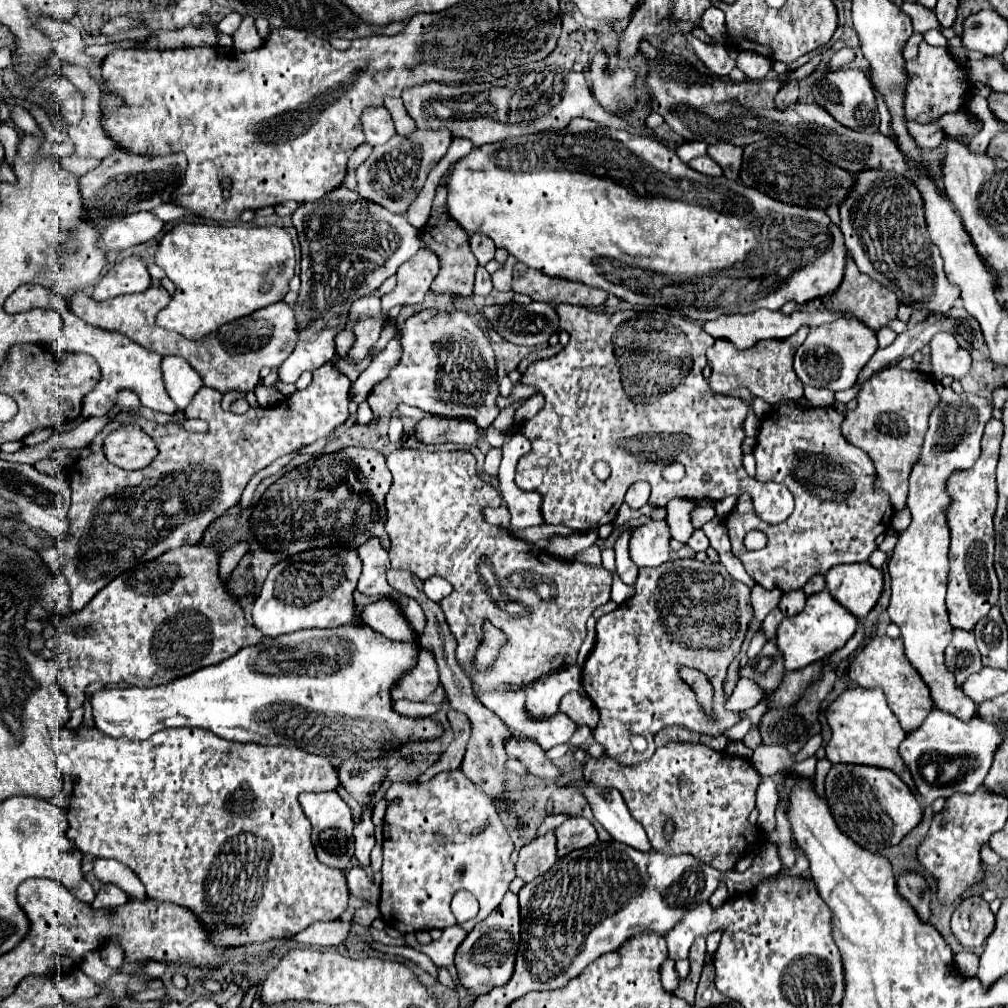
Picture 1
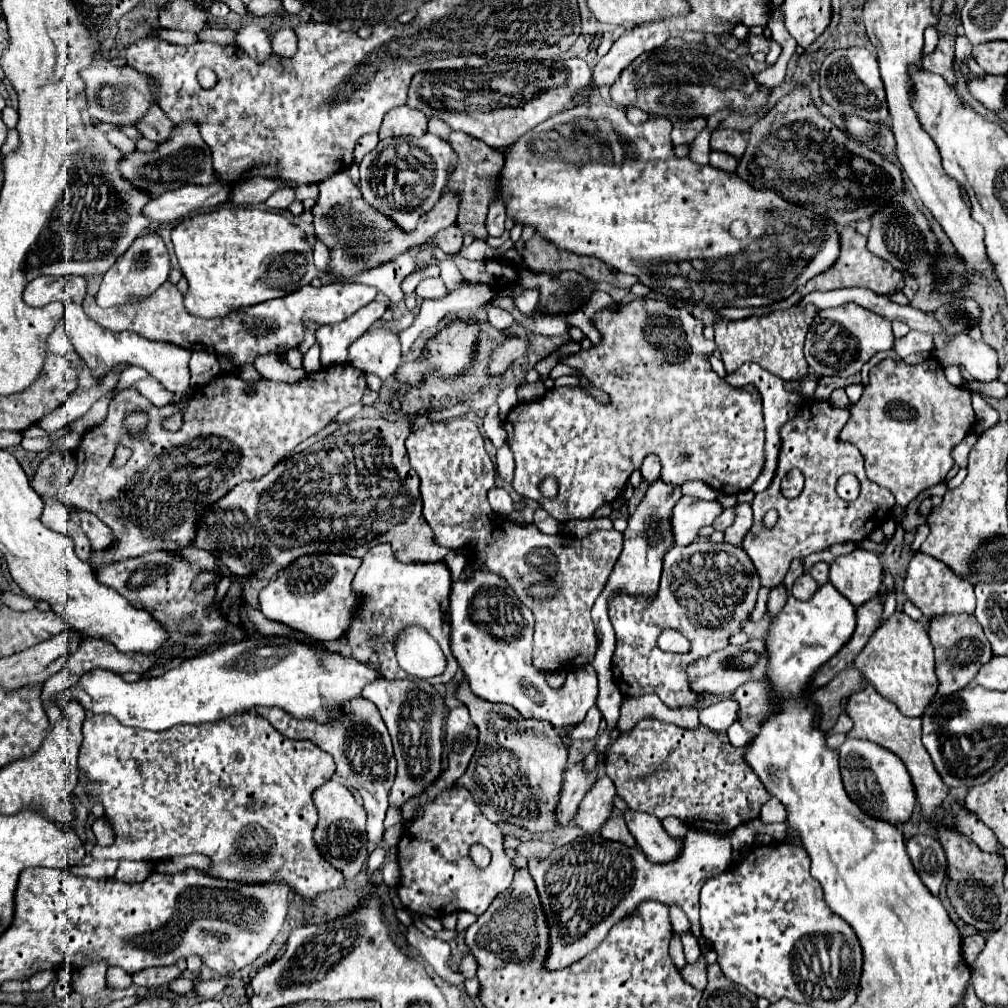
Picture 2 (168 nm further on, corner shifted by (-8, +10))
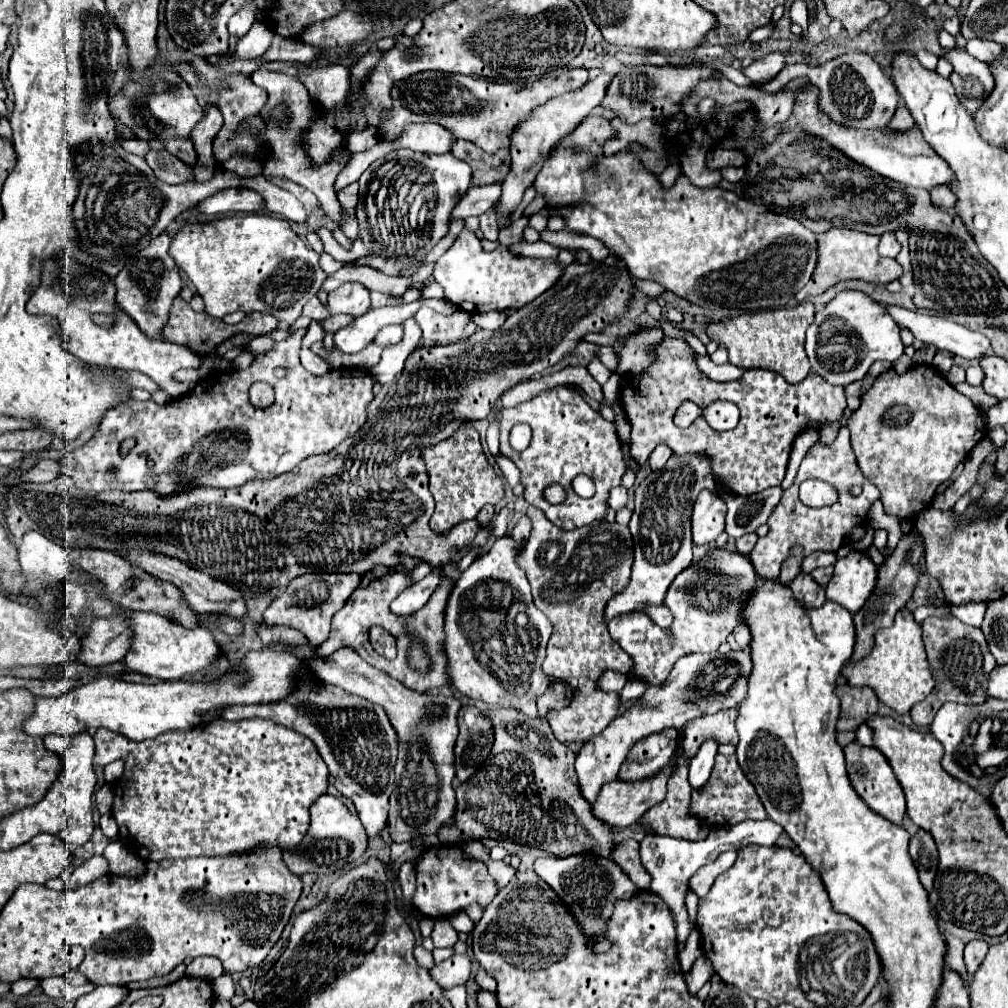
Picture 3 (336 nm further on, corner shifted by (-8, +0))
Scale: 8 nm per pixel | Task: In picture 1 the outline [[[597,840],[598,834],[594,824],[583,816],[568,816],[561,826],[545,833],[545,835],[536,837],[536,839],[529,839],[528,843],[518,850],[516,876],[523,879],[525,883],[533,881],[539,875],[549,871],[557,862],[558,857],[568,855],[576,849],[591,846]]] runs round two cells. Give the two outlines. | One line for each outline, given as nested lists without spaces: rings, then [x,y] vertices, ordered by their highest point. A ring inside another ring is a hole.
[[[568,816],[566,821],[556,828],[556,850],[559,857],[591,846],[597,840],[594,824],[583,816]]]
[[[556,829],[536,839],[529,839],[518,851],[516,876],[525,883],[533,881],[557,862],[559,856],[556,850]]]

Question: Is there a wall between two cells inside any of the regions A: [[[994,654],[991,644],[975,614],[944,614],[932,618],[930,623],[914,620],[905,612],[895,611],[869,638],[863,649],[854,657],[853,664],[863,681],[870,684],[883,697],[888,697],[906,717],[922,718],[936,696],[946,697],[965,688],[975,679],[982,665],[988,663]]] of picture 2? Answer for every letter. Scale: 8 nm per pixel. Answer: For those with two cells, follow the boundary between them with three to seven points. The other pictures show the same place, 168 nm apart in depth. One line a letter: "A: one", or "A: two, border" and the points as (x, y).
A: two, border (927, 623), (926, 629), (933, 647), (937, 694)

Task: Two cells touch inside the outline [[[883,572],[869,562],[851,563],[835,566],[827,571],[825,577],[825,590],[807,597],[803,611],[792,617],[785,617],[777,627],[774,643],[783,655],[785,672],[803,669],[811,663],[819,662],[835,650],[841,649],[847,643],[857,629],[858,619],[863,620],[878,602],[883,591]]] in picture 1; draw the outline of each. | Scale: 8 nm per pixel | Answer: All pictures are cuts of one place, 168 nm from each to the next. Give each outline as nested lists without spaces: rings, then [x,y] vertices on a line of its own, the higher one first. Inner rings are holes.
[[[869,562],[835,566],[827,571],[825,586],[846,611],[863,620],[883,591],[883,572]]]
[[[828,589],[808,596],[803,611],[798,615],[783,618],[777,627],[774,643],[783,655],[785,672],[803,669],[841,649],[853,637],[857,623],[858,617],[853,616],[835,601]]]

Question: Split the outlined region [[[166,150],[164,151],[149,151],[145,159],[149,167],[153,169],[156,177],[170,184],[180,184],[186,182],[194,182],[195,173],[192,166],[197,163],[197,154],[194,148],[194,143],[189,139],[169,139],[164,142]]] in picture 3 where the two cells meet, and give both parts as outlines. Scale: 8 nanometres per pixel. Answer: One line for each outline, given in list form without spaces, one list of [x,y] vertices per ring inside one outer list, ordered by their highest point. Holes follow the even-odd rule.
[[[169,139],[164,142],[166,150],[169,153],[181,159],[186,165],[194,166],[197,163],[197,154],[194,148],[194,143],[189,139]]]
[[[167,150],[149,151],[145,157],[149,167],[153,169],[156,177],[170,184],[194,182],[195,173],[192,166],[175,157]]]

